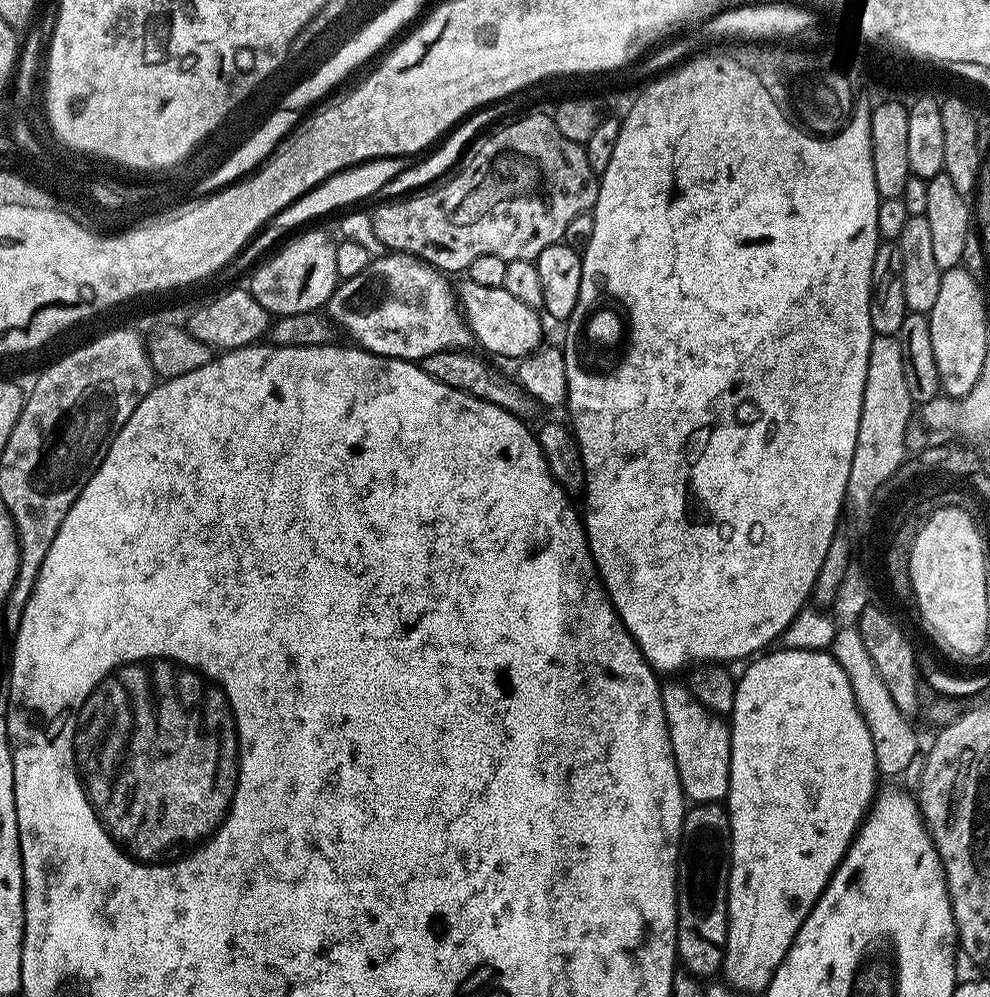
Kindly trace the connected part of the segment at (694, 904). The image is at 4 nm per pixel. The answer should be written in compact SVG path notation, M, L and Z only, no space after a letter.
M719 803L696 804L684 813L684 825L680 831L680 863L676 865L676 954L683 971L689 976L703 978L719 973L724 966L724 950L728 947L728 875L732 869L732 827L727 811Z

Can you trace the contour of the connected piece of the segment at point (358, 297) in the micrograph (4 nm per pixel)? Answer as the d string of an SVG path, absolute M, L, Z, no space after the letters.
M403 252L381 254L354 278L343 281L333 292L326 305L329 317L343 322L355 333L355 343L359 347L373 352L375 356L390 356L393 360L411 360L423 362L427 356L438 350L460 348L470 340L470 331L456 309L456 300L437 269L414 256L405 256Z

